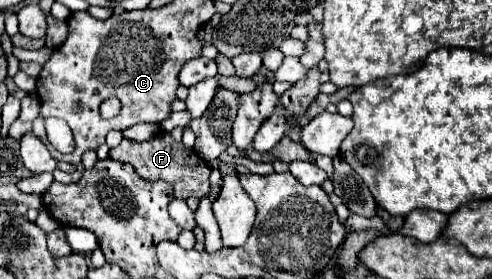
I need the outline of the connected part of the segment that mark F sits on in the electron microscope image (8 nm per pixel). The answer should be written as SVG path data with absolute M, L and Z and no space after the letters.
M159 132L151 140L145 142L133 142L123 138L123 142L117 148L111 148L109 156L113 160L131 164L139 176L145 180L165 180L173 186L175 198L187 200L187 198L205 198L209 194L209 164L201 160L195 150L189 150L183 146L183 142L175 142L171 134Z

